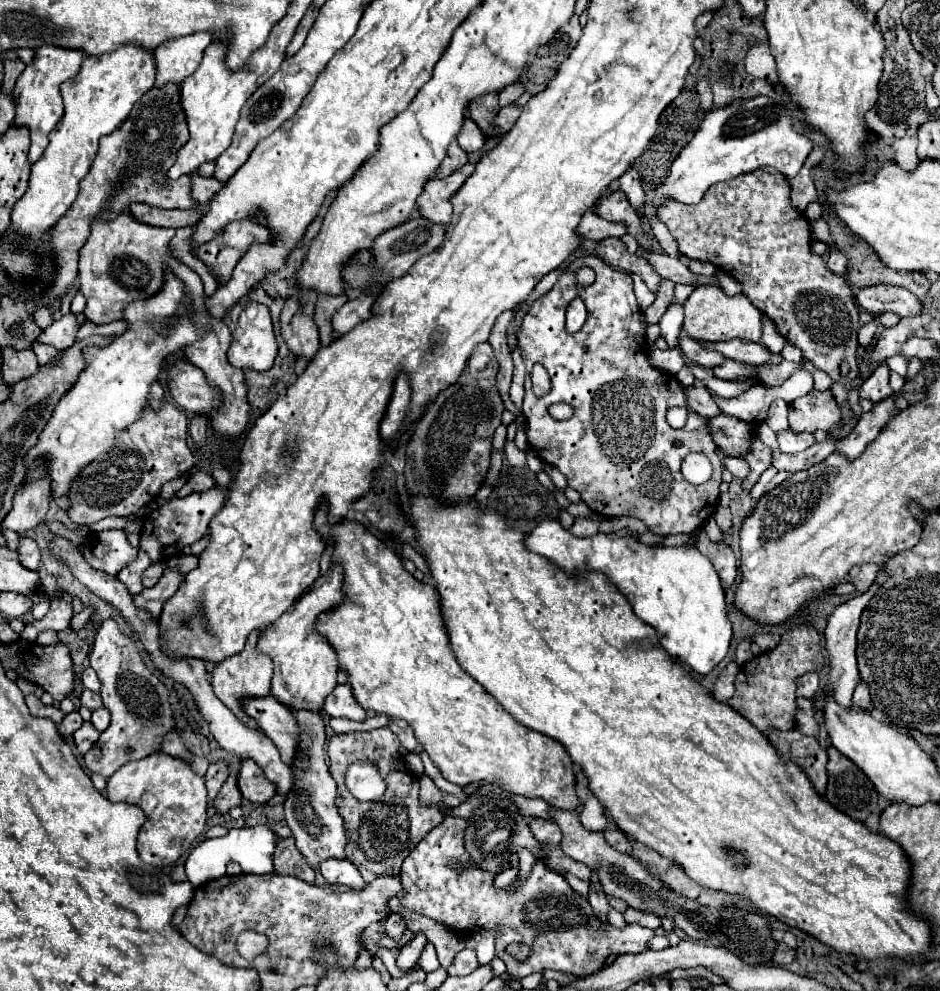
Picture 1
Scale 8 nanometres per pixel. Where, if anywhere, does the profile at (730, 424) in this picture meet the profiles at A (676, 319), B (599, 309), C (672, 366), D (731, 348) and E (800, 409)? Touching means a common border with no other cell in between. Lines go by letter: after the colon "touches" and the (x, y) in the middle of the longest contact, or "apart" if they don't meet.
A: apart
B: touches (712, 439)
C: apart
D: apart
E: apart

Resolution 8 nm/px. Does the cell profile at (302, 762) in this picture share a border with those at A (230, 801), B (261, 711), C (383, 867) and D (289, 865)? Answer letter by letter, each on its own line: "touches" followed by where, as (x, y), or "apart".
A: apart
B: touches (297, 731)
C: touches (335, 797)
D: touches (300, 852)

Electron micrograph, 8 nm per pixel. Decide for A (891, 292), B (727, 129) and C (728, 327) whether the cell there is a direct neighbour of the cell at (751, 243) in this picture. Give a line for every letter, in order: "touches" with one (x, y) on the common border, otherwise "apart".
A: touches (855, 299)
B: touches (723, 181)
C: touches (752, 303)

